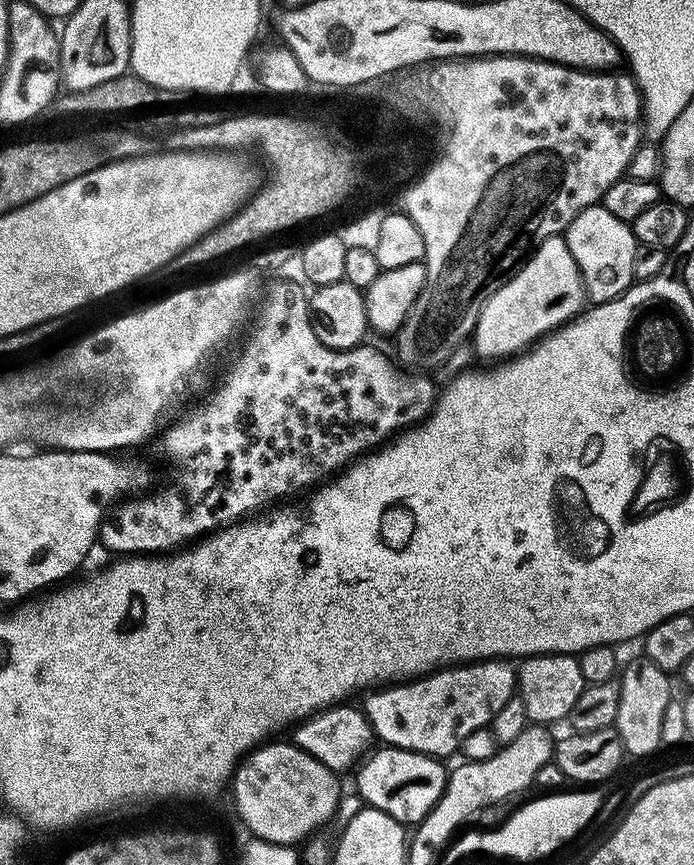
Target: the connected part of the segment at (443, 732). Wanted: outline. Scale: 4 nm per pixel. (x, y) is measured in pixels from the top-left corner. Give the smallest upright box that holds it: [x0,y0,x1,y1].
[362,660,518,758]

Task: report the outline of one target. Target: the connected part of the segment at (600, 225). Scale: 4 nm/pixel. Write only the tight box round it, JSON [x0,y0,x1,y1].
[566,206,638,305]

